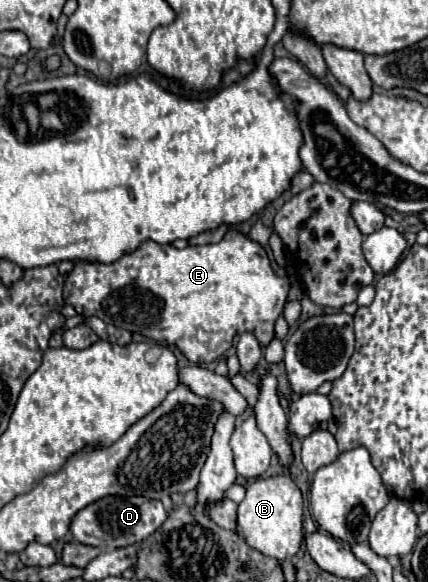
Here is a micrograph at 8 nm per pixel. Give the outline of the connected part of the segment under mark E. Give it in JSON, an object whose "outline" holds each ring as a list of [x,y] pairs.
{"outline":[[[229,228],[217,244],[175,248],[171,244],[161,246],[147,240],[139,250],[125,254],[113,264],[79,260],[67,274],[63,298],[81,316],[97,316],[105,324],[125,328],[131,334],[141,334],[159,344],[177,346],[195,364],[209,364],[233,346],[235,334],[251,332],[261,346],[267,346],[275,338],[275,320],[283,312],[287,292],[289,284],[273,272],[269,256],[261,244]]]}

